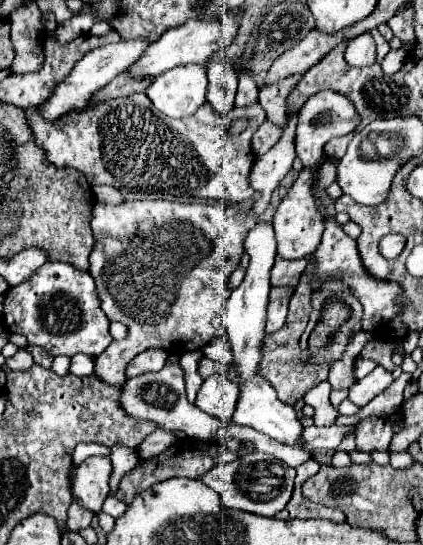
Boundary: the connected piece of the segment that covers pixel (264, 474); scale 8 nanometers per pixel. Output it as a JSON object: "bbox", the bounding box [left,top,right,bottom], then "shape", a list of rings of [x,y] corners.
{"bbox":[201,452,295,516],"shape":[[[257,452],[241,456],[229,464],[217,464],[201,476],[201,480],[221,496],[225,508],[237,508],[259,516],[275,516],[285,508],[293,492],[293,478],[295,468],[289,468],[275,458],[259,458]]]}

